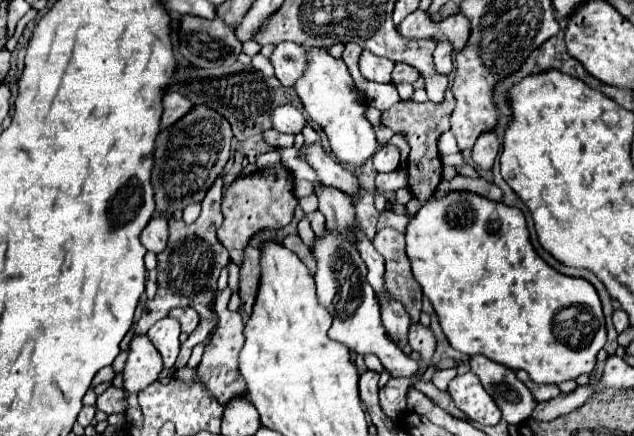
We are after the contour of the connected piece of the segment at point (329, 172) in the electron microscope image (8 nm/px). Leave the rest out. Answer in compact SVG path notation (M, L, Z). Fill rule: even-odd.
M321 144L307 146L307 164L319 174L319 180L325 186L339 188L349 196L359 196L359 180L351 170L345 170L337 160L325 154Z

